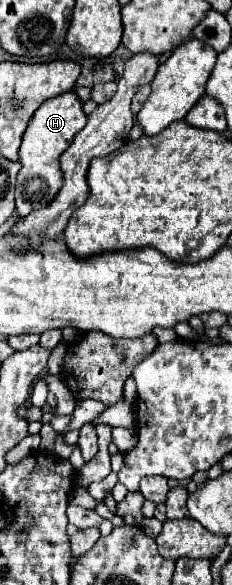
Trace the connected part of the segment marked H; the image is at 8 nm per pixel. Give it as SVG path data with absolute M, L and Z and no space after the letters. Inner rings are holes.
M74 91L62 93L54 99L48 99L38 107L26 135L20 145L20 163L22 169L16 179L16 211L24 217L30 211L46 207L62 187L62 171L60 171L60 155L70 147L74 135L86 125L86 115L82 109L82 101Z

